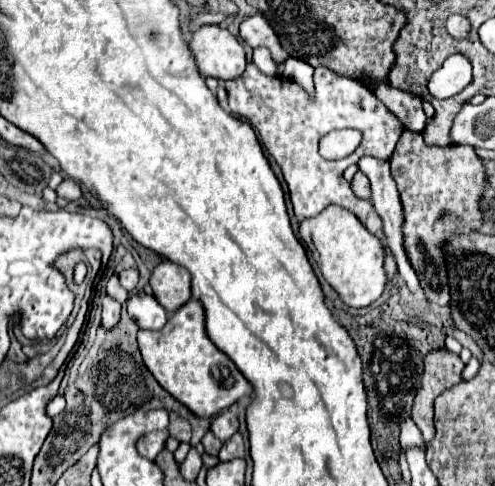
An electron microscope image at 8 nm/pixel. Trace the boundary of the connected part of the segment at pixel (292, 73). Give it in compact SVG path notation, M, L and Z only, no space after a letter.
M287 58L285 60L285 78L293 78L295 82L299 82L307 92L313 92L313 66L305 64L303 60L295 60L295 58Z

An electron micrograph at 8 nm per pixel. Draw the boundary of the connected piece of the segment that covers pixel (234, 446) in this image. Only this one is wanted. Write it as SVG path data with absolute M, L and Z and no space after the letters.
M235 434L231 440L227 440L219 452L221 462L229 462L233 458L243 458L245 456L245 440L241 434Z

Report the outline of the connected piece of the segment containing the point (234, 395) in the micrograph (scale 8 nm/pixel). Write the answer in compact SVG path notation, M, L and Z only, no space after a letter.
M189 300L177 310L159 332L139 330L139 350L147 370L177 402L187 406L197 418L213 418L243 396L253 394L253 386L237 370L231 358L223 354L207 336L205 310L201 302Z

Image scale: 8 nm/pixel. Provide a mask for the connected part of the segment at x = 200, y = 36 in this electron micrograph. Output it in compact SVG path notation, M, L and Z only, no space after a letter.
M201 26L193 32L189 48L203 76L217 80L237 80L245 72L247 60L239 40L221 26Z

